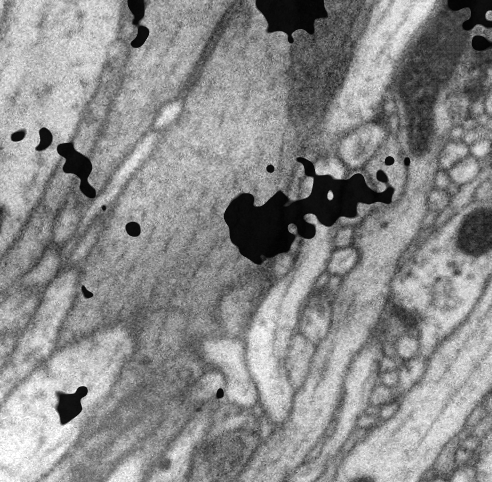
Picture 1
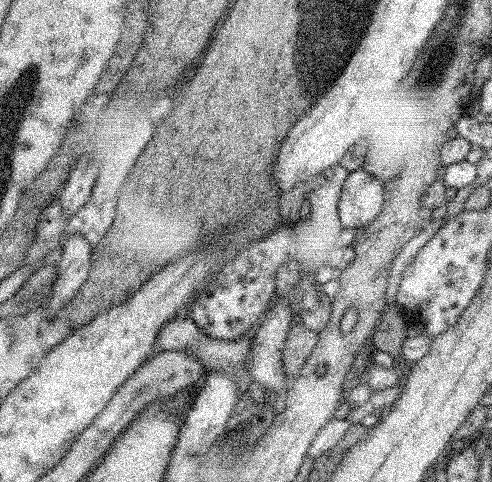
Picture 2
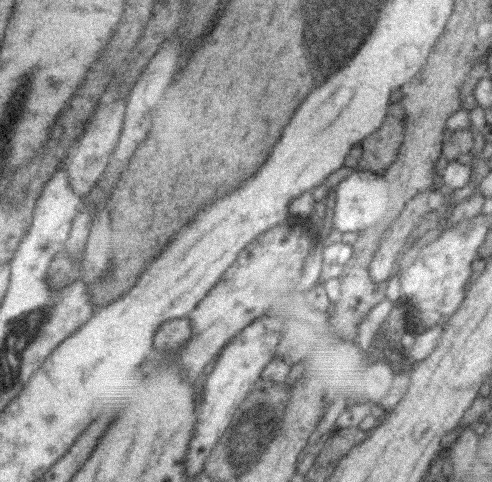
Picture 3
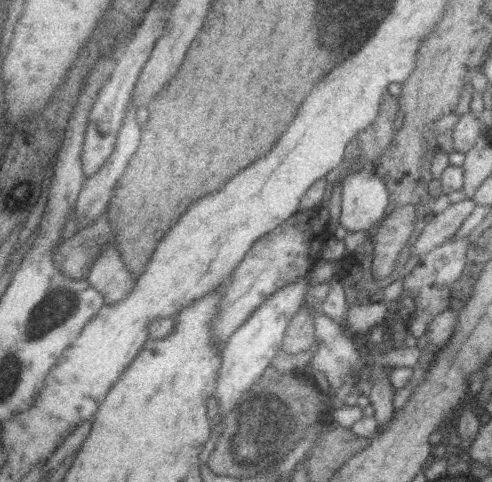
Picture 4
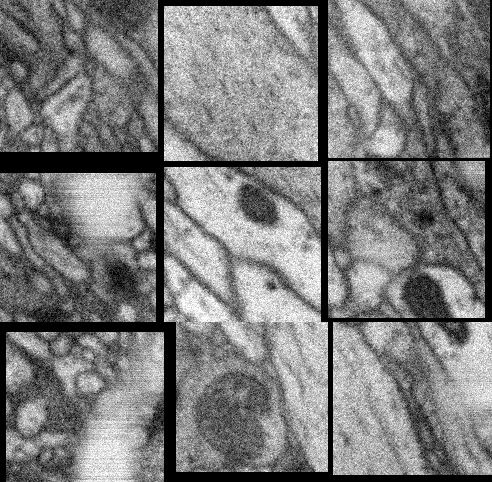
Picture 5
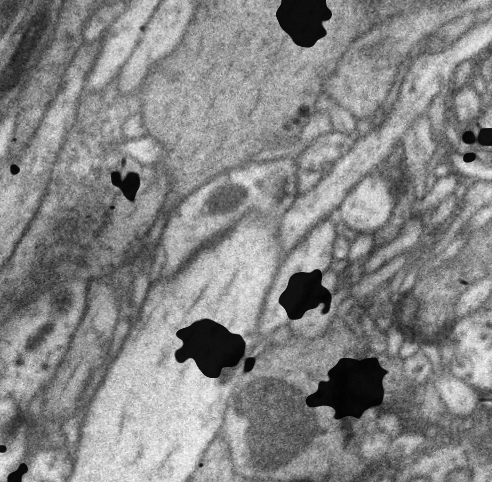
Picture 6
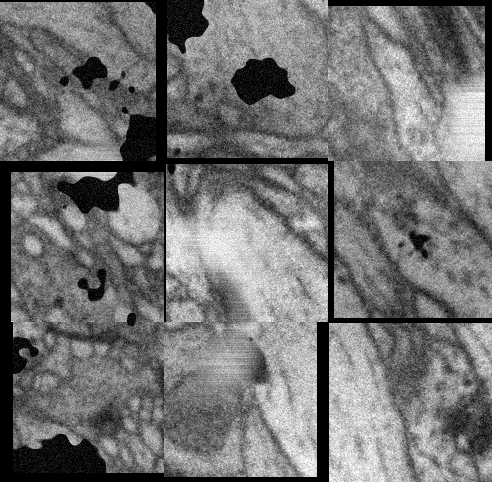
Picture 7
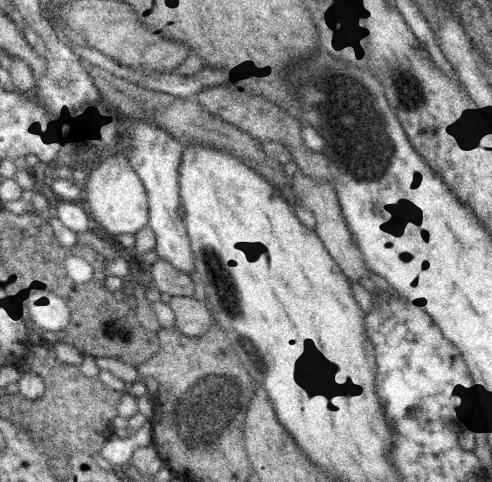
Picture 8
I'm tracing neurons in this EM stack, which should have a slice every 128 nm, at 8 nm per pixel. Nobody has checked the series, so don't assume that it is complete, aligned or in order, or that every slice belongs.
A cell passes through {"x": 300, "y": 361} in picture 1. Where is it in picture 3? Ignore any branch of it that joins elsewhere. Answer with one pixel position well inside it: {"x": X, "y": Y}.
{"x": 297, "y": 340}

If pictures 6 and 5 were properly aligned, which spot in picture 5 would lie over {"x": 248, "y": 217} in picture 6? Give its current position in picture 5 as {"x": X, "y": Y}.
{"x": 236, "y": 223}

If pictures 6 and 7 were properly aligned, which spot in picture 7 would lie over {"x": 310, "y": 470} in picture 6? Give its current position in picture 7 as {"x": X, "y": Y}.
{"x": 170, "y": 464}

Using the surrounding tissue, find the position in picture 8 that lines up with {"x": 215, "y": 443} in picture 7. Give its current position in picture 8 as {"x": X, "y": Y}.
{"x": 226, "y": 449}

